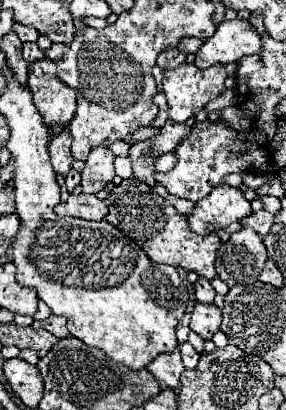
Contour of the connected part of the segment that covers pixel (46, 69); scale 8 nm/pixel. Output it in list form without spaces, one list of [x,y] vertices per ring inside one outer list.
[[[41,59],[29,65],[29,91],[33,93],[33,105],[37,107],[47,125],[65,125],[73,119],[75,89],[59,81],[53,61]]]

